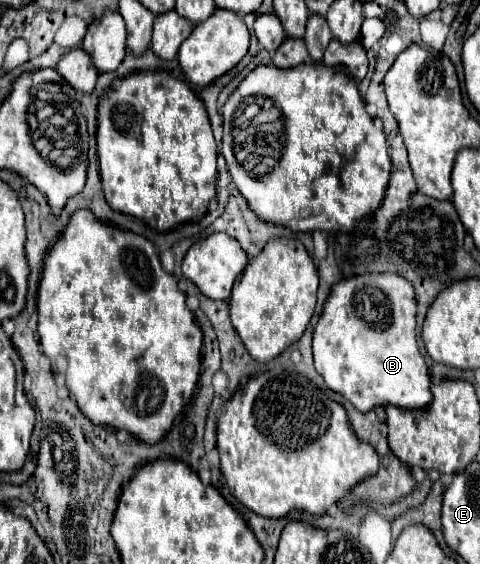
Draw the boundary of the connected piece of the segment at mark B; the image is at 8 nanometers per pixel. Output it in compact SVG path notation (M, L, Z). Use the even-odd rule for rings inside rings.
M370 274L340 280L332 286L320 320L314 328L314 368L324 378L328 388L342 394L360 412L368 412L376 406L394 404L408 410L426 408L432 400L430 372L418 350L416 342L416 296L412 284L396 274ZM370 320L380 320L380 326L372 326Z

